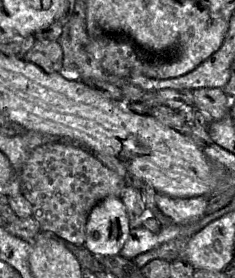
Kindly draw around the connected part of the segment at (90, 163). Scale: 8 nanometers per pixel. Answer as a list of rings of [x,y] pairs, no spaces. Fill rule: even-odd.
[[[55,140],[55,141],[46,143],[44,145],[38,146],[31,151],[31,153],[20,173],[20,186],[21,186],[20,194],[23,197],[25,197],[32,205],[32,209],[33,209],[32,216],[39,223],[42,231],[52,232],[55,235],[59,236],[60,238],[63,238],[75,245],[84,245],[85,234],[86,234],[86,223],[87,223],[88,216],[89,216],[91,210],[93,209],[93,207],[107,197],[121,198],[122,191],[126,185],[125,185],[124,178],[120,177],[116,172],[112,171],[111,169],[107,168],[106,166],[104,166],[95,157],[95,155],[92,152],[90,152],[89,150],[85,149],[82,146],[74,145],[68,141]]]

